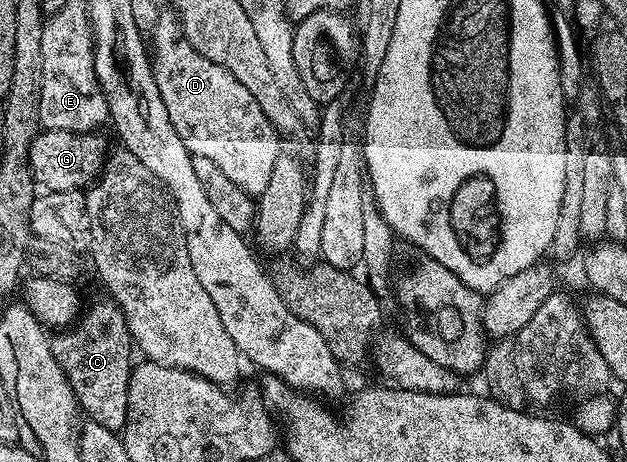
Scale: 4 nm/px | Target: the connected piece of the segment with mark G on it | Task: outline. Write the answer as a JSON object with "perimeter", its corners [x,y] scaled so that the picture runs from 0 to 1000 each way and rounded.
{"perimeter":[[[78,279],[56,297],[46,331],[49,374],[70,411],[89,418],[112,409],[137,411],[152,398],[174,338],[171,305],[163,286],[112,288]]]}

